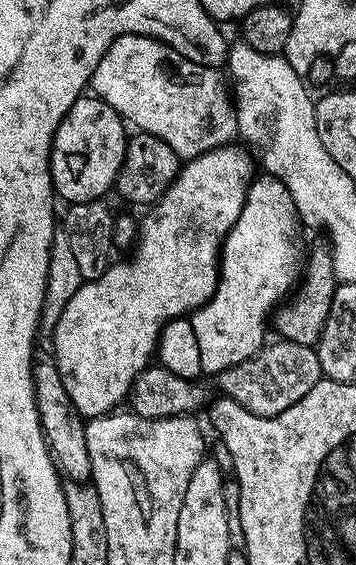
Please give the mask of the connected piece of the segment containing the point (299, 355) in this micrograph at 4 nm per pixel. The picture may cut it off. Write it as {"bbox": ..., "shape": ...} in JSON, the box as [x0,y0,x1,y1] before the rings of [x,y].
{"bbox":[217,339,323,418],"shape":[[[283,339],[263,346],[259,352],[242,364],[224,369],[217,374],[218,390],[223,396],[234,399],[244,410],[260,418],[280,415],[286,408],[298,403],[314,384],[323,380],[321,363],[315,348]]]}

